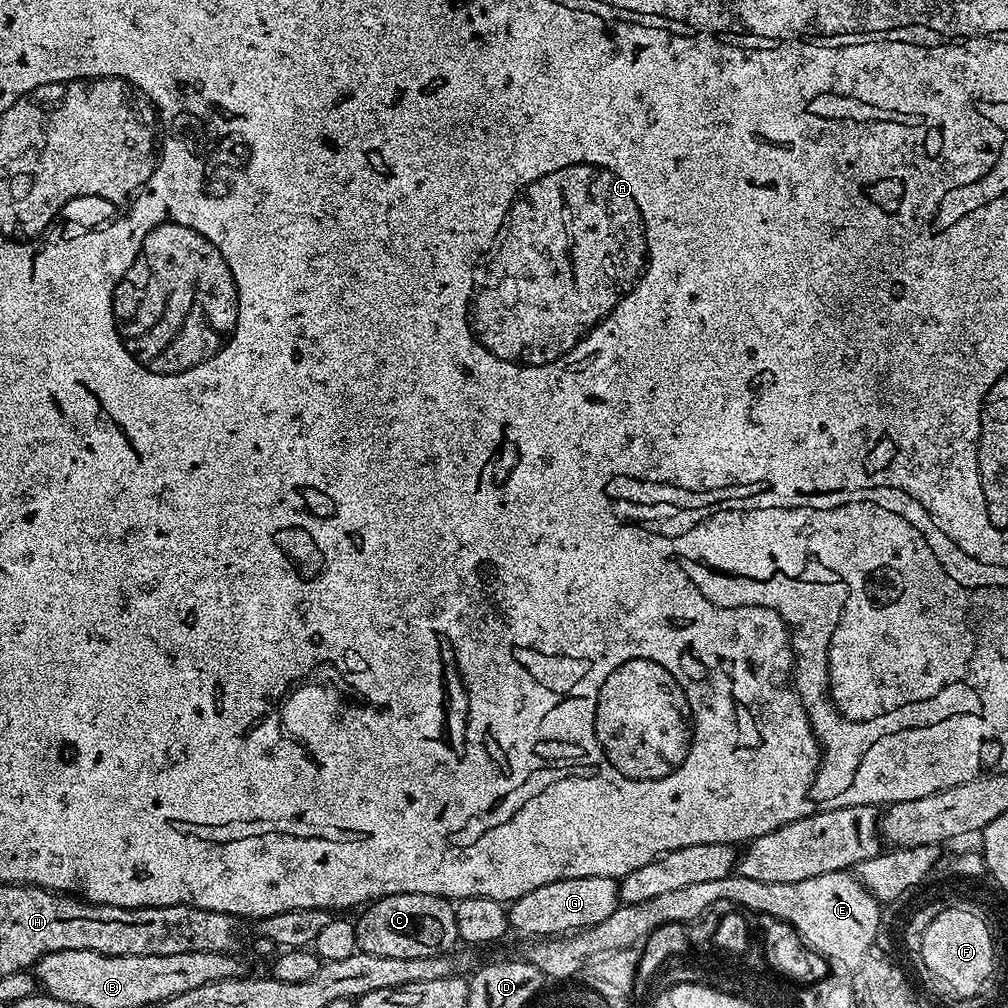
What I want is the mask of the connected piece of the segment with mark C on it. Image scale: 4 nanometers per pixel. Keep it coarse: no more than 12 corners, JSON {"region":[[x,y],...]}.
{"region":[[413,892],[373,900],[354,923],[360,951],[442,956],[456,909]]}

